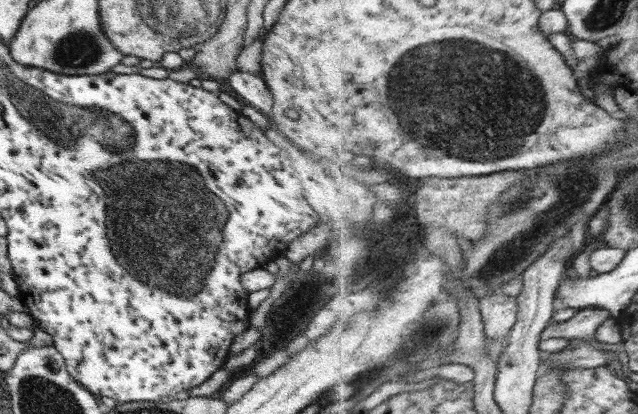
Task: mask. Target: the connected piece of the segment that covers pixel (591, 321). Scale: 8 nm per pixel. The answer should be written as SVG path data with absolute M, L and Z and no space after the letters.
M587 308L577 312L577 314L559 324L550 324L542 333L543 341L555 339L555 337L565 337L571 339L596 340L595 335L599 327L607 323L607 319L614 317L612 312L605 308Z

